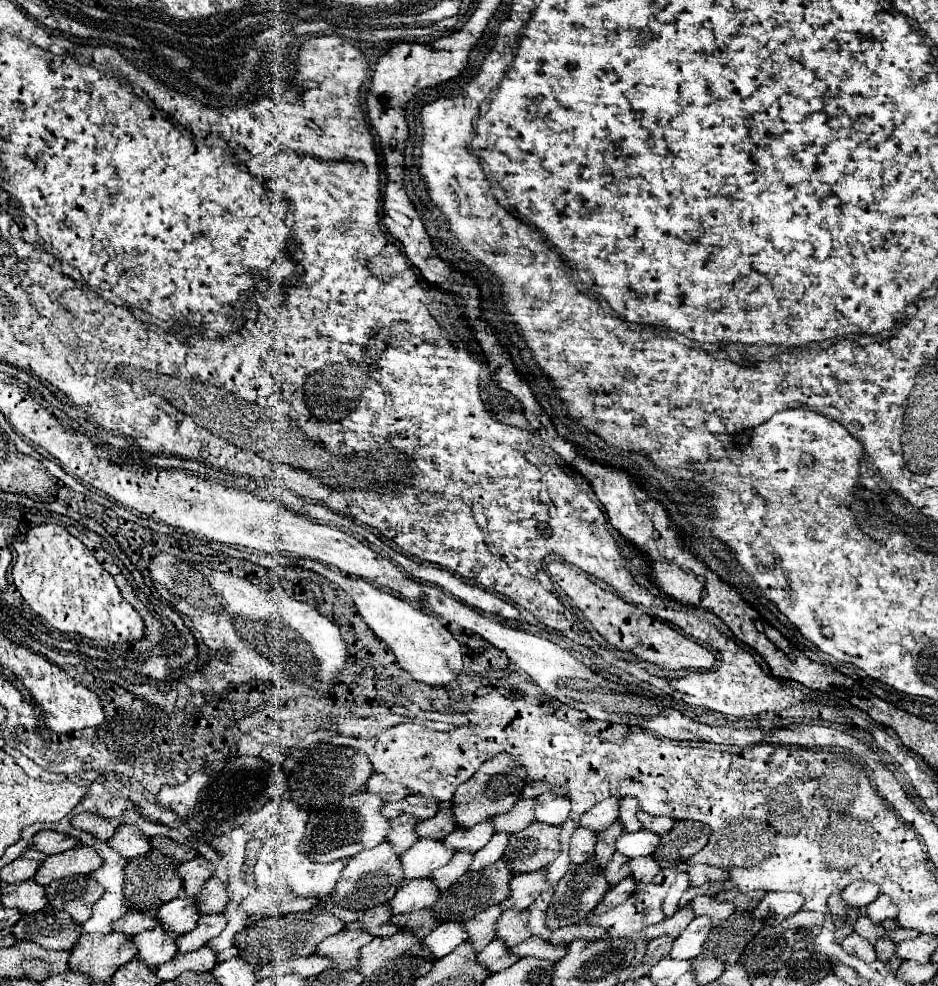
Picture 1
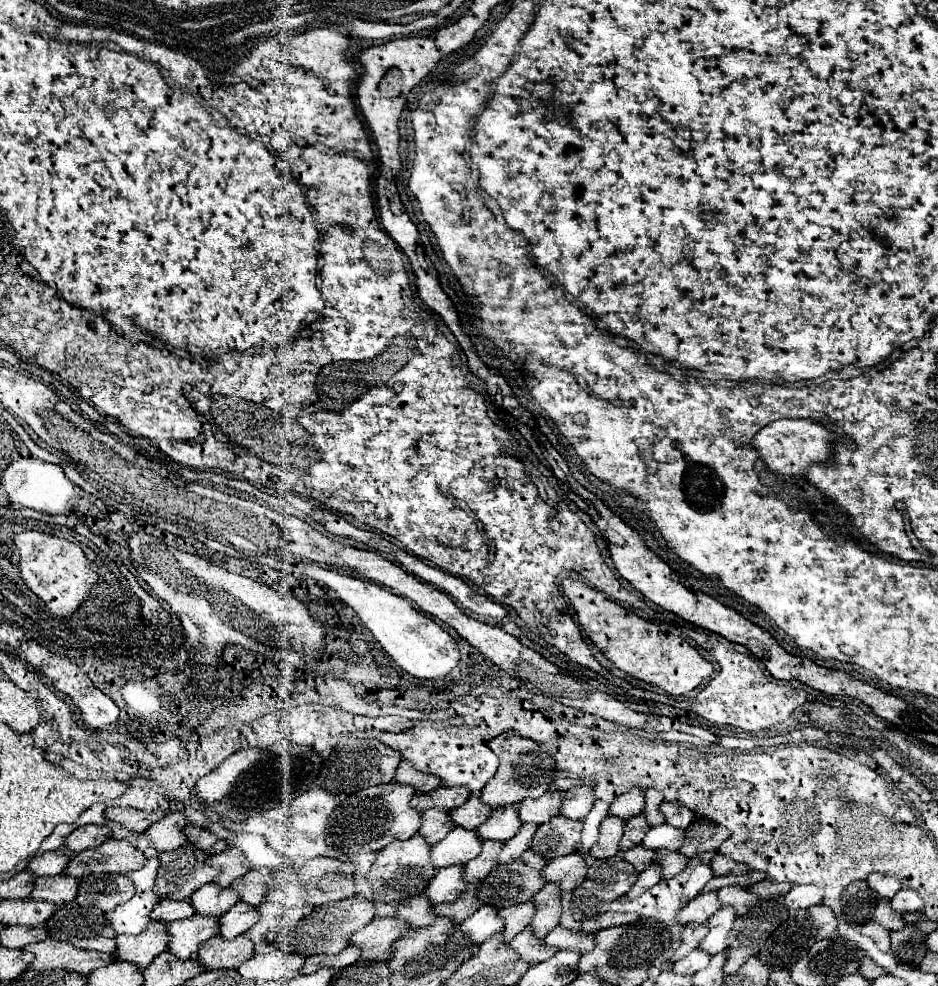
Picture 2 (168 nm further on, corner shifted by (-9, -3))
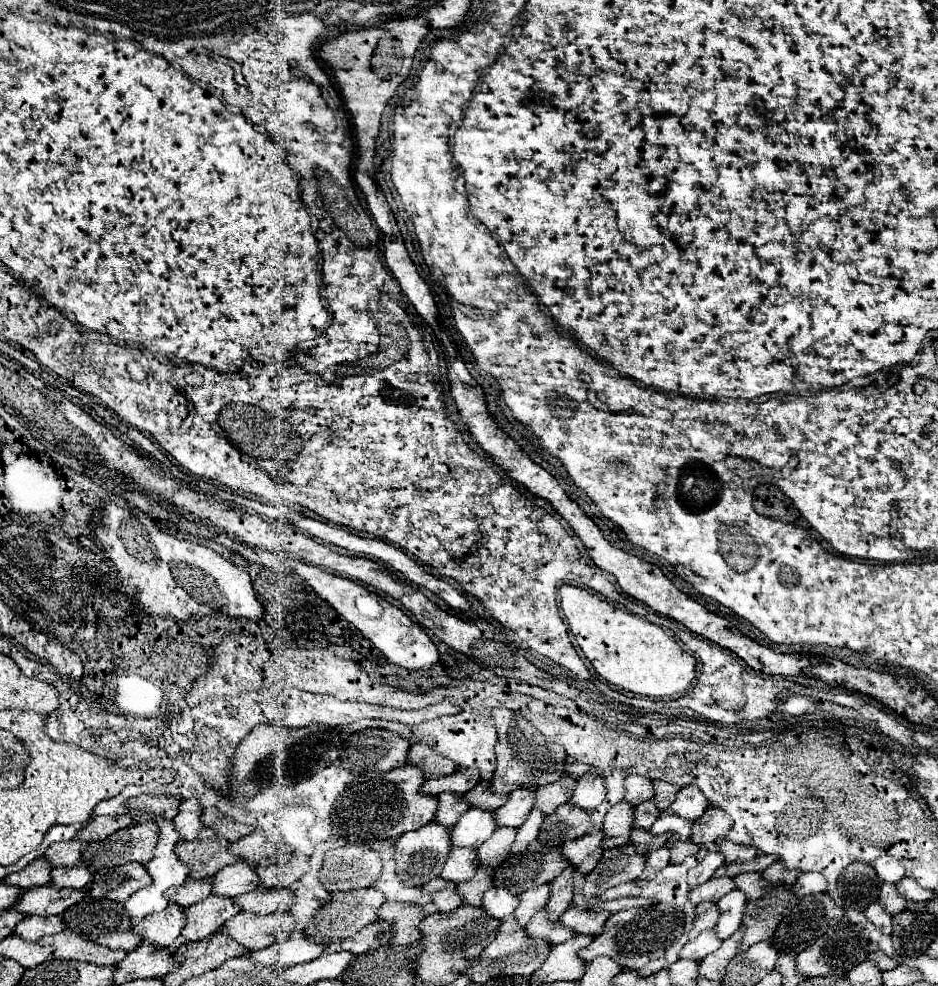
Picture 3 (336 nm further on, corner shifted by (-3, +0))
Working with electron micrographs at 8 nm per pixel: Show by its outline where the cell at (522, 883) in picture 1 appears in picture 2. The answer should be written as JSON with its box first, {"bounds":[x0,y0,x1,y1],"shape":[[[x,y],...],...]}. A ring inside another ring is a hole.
{"bounds":[545,852,587,890],"shape":[[[579,852],[555,858],[545,868],[547,882],[557,882],[561,890],[575,890],[587,878],[587,862]]]}

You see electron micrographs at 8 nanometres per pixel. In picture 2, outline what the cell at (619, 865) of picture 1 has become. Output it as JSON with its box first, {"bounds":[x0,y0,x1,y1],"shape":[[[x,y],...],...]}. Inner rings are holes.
{"bounds":[625,846,655,874],"shape":[[[633,846],[633,848],[629,848],[629,850],[625,850],[625,860],[629,860],[629,862],[633,862],[633,866],[635,866],[635,872],[639,874],[639,872],[643,872],[653,860],[655,860],[655,850],[649,850],[649,848],[645,848],[645,846]]]}

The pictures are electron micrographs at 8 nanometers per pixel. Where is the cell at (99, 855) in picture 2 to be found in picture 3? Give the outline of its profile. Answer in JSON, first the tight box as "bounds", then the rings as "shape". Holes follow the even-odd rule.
{"bounds":[81,823,155,867],"shape":[[[155,823],[129,825],[103,841],[87,843],[87,849],[83,849],[81,863],[87,867],[115,867],[125,865],[127,861],[139,861],[141,865],[145,865],[153,859],[155,843]]]}

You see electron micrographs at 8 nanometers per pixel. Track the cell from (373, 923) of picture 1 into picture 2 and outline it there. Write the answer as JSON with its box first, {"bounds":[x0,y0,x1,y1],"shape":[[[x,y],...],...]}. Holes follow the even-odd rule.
{"bounds":[397,894,437,928],"shape":[[[423,894],[413,896],[403,900],[403,904],[397,910],[397,916],[401,920],[407,920],[411,924],[411,928],[421,928],[421,926],[429,926],[437,916],[433,914],[433,904],[429,902],[429,898],[425,898]]]}

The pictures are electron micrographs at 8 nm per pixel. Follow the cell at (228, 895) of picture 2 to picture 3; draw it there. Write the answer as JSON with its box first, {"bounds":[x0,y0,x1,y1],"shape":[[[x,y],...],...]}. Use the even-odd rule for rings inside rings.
{"bounds":[211,861,259,897],"shape":[[[243,861],[233,863],[231,867],[223,867],[211,879],[211,893],[219,897],[237,897],[247,891],[253,891],[259,883],[255,869]]]}

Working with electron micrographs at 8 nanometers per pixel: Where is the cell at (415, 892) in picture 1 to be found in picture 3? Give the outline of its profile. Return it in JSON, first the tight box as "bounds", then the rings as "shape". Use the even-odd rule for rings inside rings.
{"bounds":[441,849,477,885],"shape":[[[451,849],[441,877],[455,885],[469,881],[477,871],[477,853],[471,849]]]}

